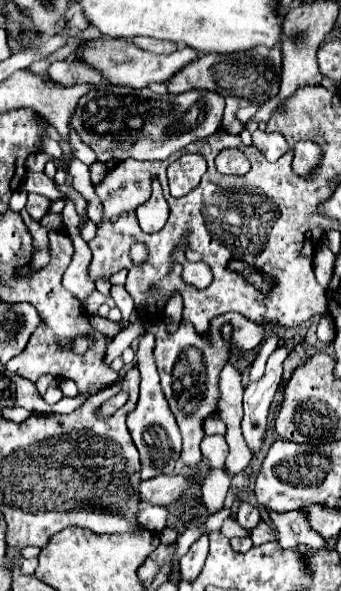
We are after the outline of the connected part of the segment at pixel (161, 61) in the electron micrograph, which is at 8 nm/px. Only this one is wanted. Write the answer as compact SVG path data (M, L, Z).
M90 29L90 35L94 37L94 41L84 45L82 55L88 57L88 61L92 61L92 65L96 65L96 69L100 69L100 73L104 73L104 77L114 85L128 85L134 89L144 89L150 83L164 83L198 57L198 53L192 47L184 47L182 51L176 51L170 55L156 55L156 53L142 51L128 41L112 41L110 37L96 33L96 29Z

